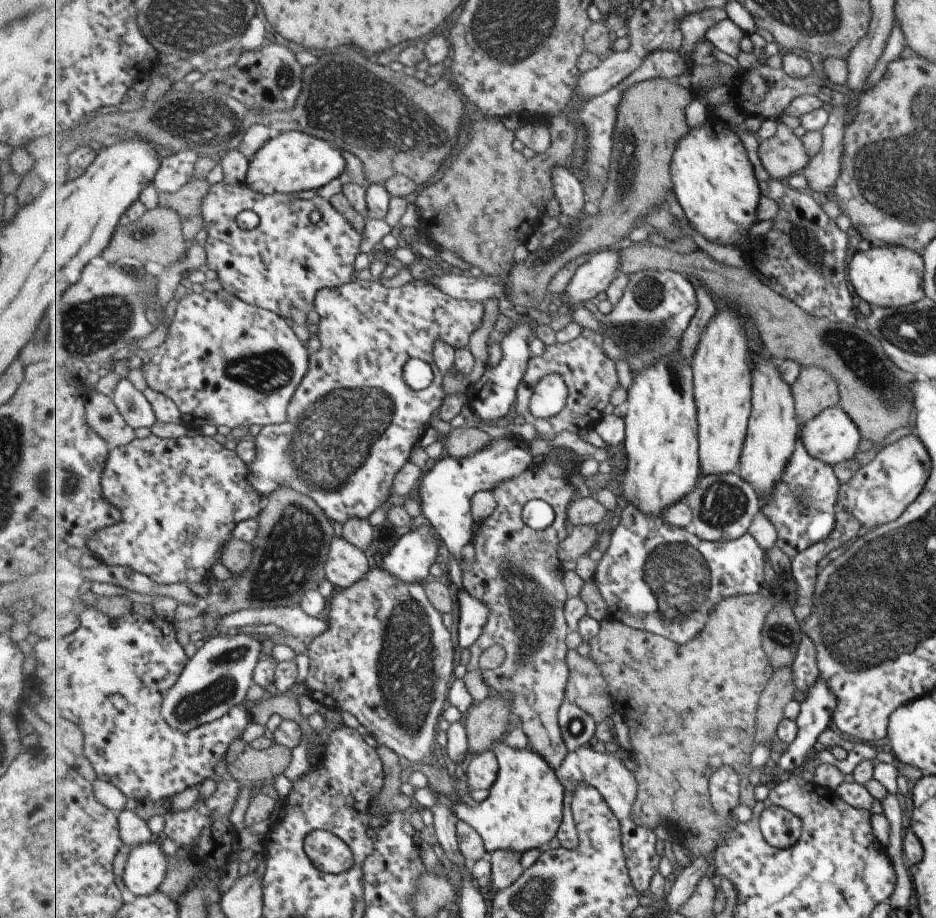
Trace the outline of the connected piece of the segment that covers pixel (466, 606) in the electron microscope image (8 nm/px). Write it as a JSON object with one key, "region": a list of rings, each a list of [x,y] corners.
{"region":[[[465,588],[457,591],[459,603],[458,642],[470,649],[484,634],[484,627],[491,617],[491,607],[475,599]]]}

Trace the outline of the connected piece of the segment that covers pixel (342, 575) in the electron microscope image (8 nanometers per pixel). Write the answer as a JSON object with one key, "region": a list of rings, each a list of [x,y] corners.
{"region":[[[334,538],[328,562],[325,564],[326,578],[336,590],[351,589],[370,572],[368,556],[347,539]]]}

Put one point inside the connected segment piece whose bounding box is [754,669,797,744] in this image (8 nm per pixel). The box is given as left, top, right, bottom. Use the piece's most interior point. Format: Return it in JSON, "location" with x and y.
{"location":[780,691]}

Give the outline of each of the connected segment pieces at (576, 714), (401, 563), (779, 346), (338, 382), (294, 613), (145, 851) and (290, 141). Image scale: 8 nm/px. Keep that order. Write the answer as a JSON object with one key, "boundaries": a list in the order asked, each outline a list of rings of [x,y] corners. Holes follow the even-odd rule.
{"boundaries":[[[[565,700],[560,709],[560,726],[569,752],[589,743],[595,732],[595,718],[577,704]]],[[[427,522],[416,524],[384,557],[381,568],[403,583],[424,584],[439,555],[439,540],[435,537]]],[[[646,241],[623,249],[620,252],[623,274],[628,276],[640,271],[656,269],[657,271],[676,271],[690,280],[703,284],[710,290],[716,300],[727,298],[731,304],[747,310],[753,326],[759,326],[761,338],[765,342],[765,351],[775,362],[795,360],[802,368],[818,367],[827,371],[838,383],[839,407],[860,430],[861,437],[867,438],[873,444],[868,452],[860,452],[853,456],[861,465],[868,464],[876,452],[883,448],[877,447],[884,437],[892,430],[897,430],[907,424],[914,414],[911,408],[911,398],[903,404],[903,394],[911,397],[910,384],[917,376],[897,369],[886,357],[879,345],[867,330],[859,330],[853,324],[833,323],[826,319],[814,318],[805,312],[784,294],[779,294],[763,280],[759,280],[747,267],[732,268],[715,263],[715,260],[698,249],[690,254],[679,254],[661,246],[653,246]]],[[[370,279],[368,281],[354,280],[339,287],[328,287],[321,290],[317,294],[314,309],[320,318],[318,339],[320,340],[321,348],[312,354],[308,374],[292,398],[292,402],[289,405],[289,420],[283,424],[265,426],[259,436],[254,438],[255,444],[257,444],[257,460],[249,468],[253,472],[252,476],[249,477],[249,482],[265,499],[270,494],[273,494],[277,488],[289,486],[289,488],[293,488],[300,494],[310,497],[331,521],[345,526],[353,518],[361,518],[368,521],[371,518],[371,514],[378,507],[386,506],[387,500],[391,498],[392,494],[395,494],[393,486],[399,472],[410,462],[415,446],[418,446],[423,434],[431,427],[433,414],[446,398],[442,386],[444,374],[435,366],[435,354],[433,354],[435,344],[441,338],[446,337],[456,350],[468,347],[476,331],[483,325],[484,304],[468,299],[452,298],[444,294],[443,291],[438,290],[428,280],[426,282],[425,280],[412,280],[400,288],[385,288],[376,279]],[[412,359],[422,359],[435,368],[433,385],[426,390],[413,390],[404,380],[403,372],[405,366]]],[[[301,605],[264,609],[245,609],[219,619],[217,631],[222,629],[247,628],[247,626],[267,626],[274,624],[284,630],[287,635],[297,638],[322,636],[330,626],[327,618],[313,617],[305,613]]],[[[141,843],[135,845],[131,850],[127,868],[123,873],[122,880],[129,891],[136,897],[158,894],[157,888],[163,884],[163,880],[168,877],[169,860],[159,844]]],[[[288,131],[270,139],[255,154],[250,161],[245,184],[263,195],[272,193],[294,195],[295,192],[323,188],[331,180],[340,179],[346,169],[345,156],[328,141],[300,131]]]]}

